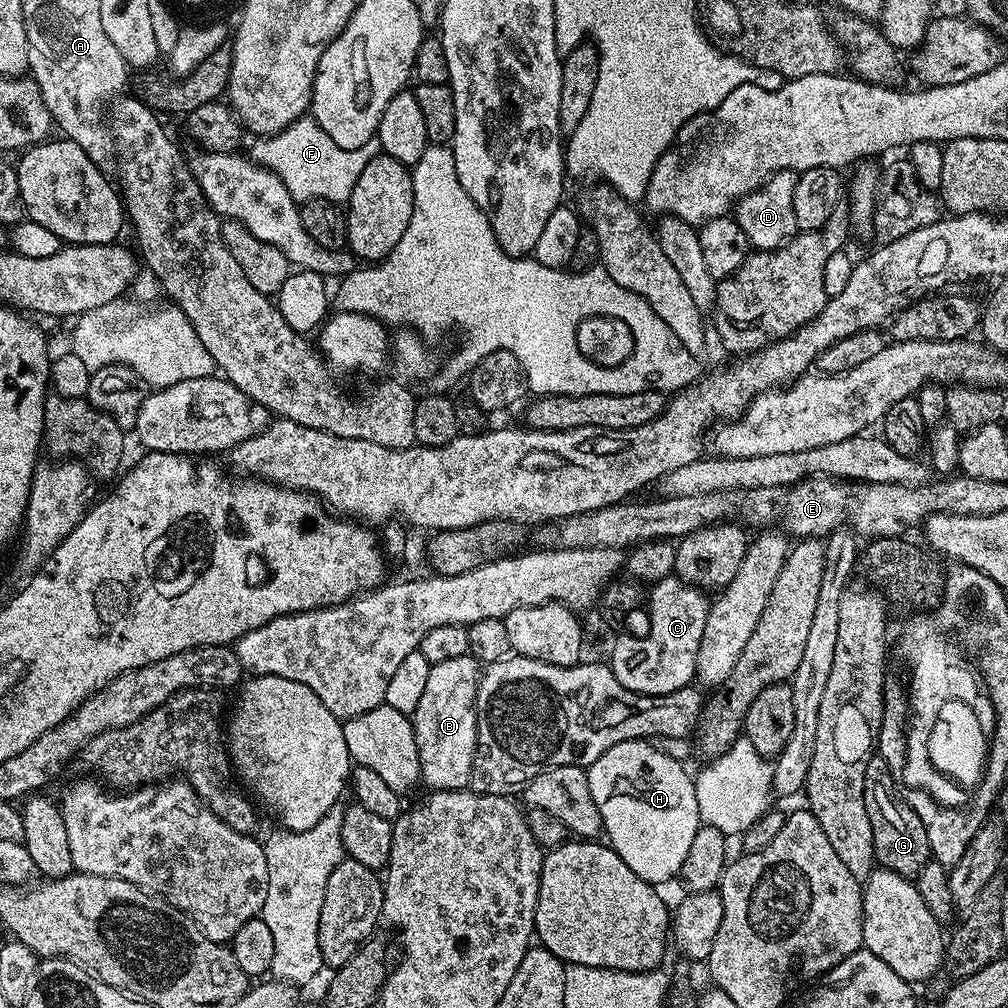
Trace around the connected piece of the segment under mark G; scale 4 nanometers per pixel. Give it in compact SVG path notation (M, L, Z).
M878 754L872 755L866 766L866 806L870 814L870 826L874 830L874 850L879 867L889 868L899 876L915 878L933 859L930 838L922 818L918 818L915 807L907 804L896 793L896 780L892 777L893 765Z

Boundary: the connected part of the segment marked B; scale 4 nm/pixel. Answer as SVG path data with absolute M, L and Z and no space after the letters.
M471 654L462 658L450 658L447 662L438 662L432 666L430 670L430 679L426 682L426 694L422 694L421 700L418 702L415 712L411 713L410 719L413 726L414 738L417 740L418 758L421 760L421 777L423 783L429 784L429 789L442 791L450 791L452 789L467 789L472 783L472 768L477 767L476 763L476 695L480 686L480 673L482 665L479 660L475 660Z

